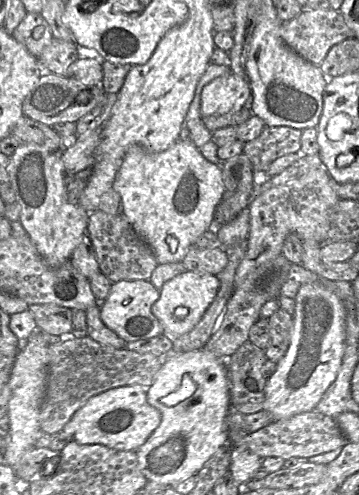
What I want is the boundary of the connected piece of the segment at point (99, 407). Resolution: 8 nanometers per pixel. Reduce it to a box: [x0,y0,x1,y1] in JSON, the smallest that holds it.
[61,385,162,451]

